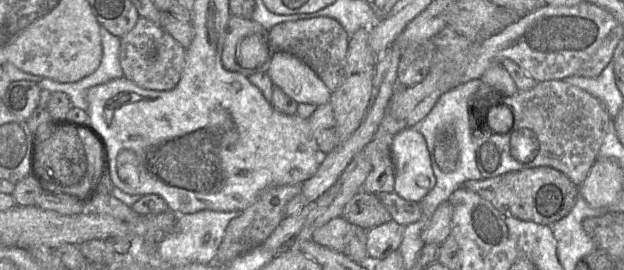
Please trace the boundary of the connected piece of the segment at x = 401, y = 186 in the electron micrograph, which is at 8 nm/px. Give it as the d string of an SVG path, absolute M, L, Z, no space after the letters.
M406 127L391 139L390 149L395 167L394 191L405 200L420 202L436 184L424 136L416 127Z

